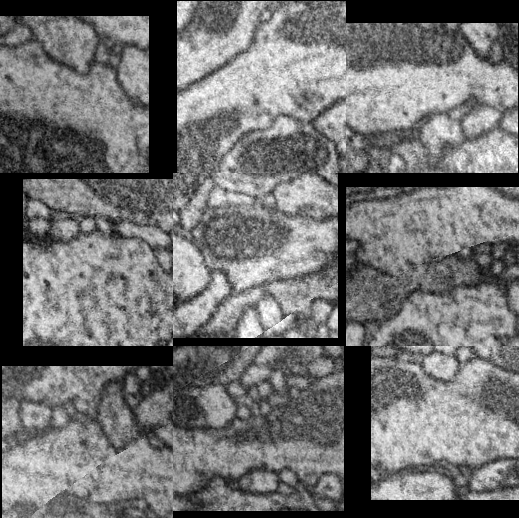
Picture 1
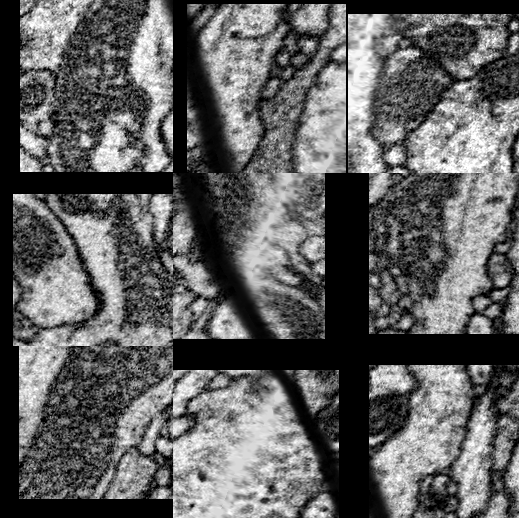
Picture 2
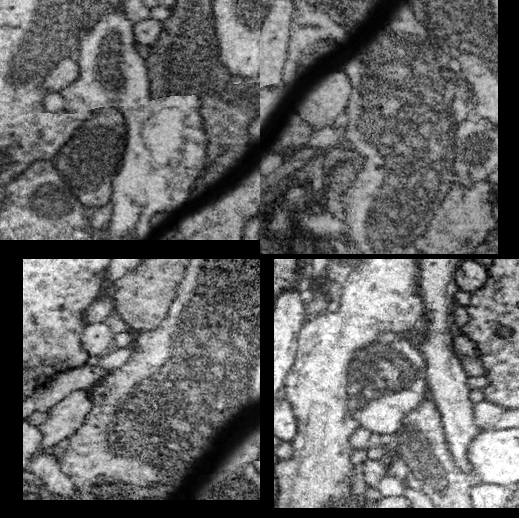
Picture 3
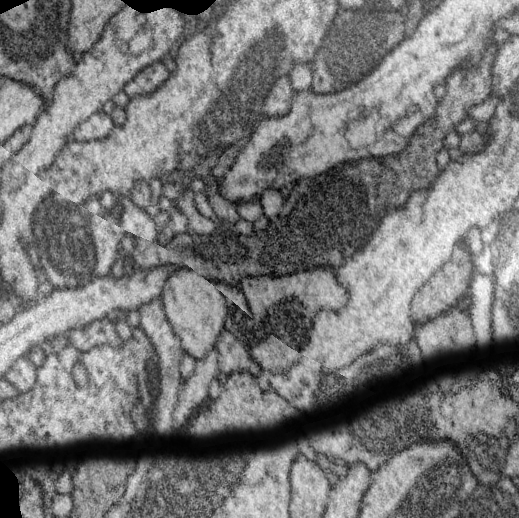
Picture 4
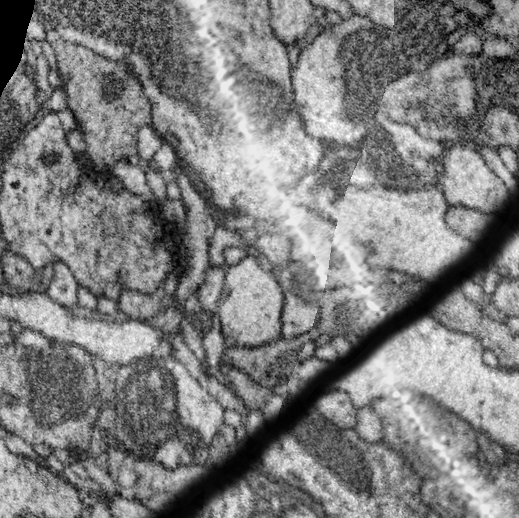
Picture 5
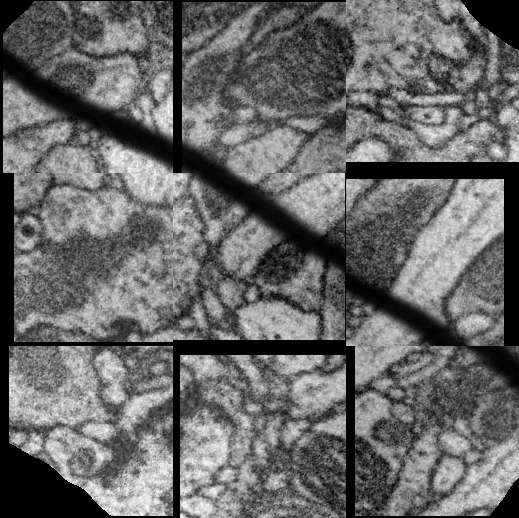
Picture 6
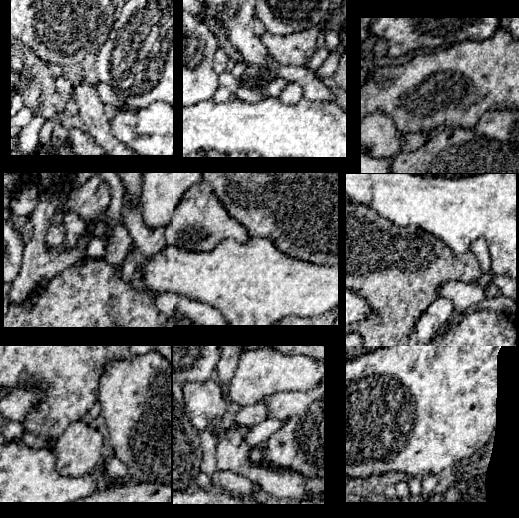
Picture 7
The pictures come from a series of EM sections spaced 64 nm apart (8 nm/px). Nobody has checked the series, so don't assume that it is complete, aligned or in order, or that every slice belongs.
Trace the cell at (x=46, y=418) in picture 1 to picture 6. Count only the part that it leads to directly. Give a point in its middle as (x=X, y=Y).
(x=203, y=508)

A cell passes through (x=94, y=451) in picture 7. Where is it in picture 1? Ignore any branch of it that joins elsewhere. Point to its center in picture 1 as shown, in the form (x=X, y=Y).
(x=72, y=40)

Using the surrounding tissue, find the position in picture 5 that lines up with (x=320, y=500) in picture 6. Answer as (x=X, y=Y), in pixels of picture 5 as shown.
(x=113, y=399)

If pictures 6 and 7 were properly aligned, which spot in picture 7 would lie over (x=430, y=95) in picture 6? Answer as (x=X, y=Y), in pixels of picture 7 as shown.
(x=457, y=325)

